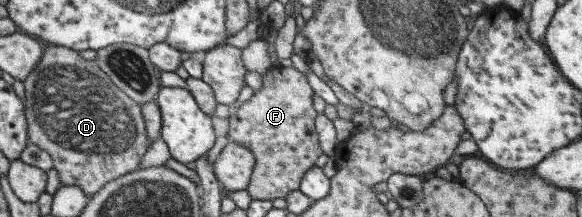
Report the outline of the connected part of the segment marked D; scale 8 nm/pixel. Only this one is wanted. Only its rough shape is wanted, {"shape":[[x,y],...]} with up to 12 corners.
{"shape":[[44,48],[27,140],[91,196],[139,170],[140,108],[95,61]]}

